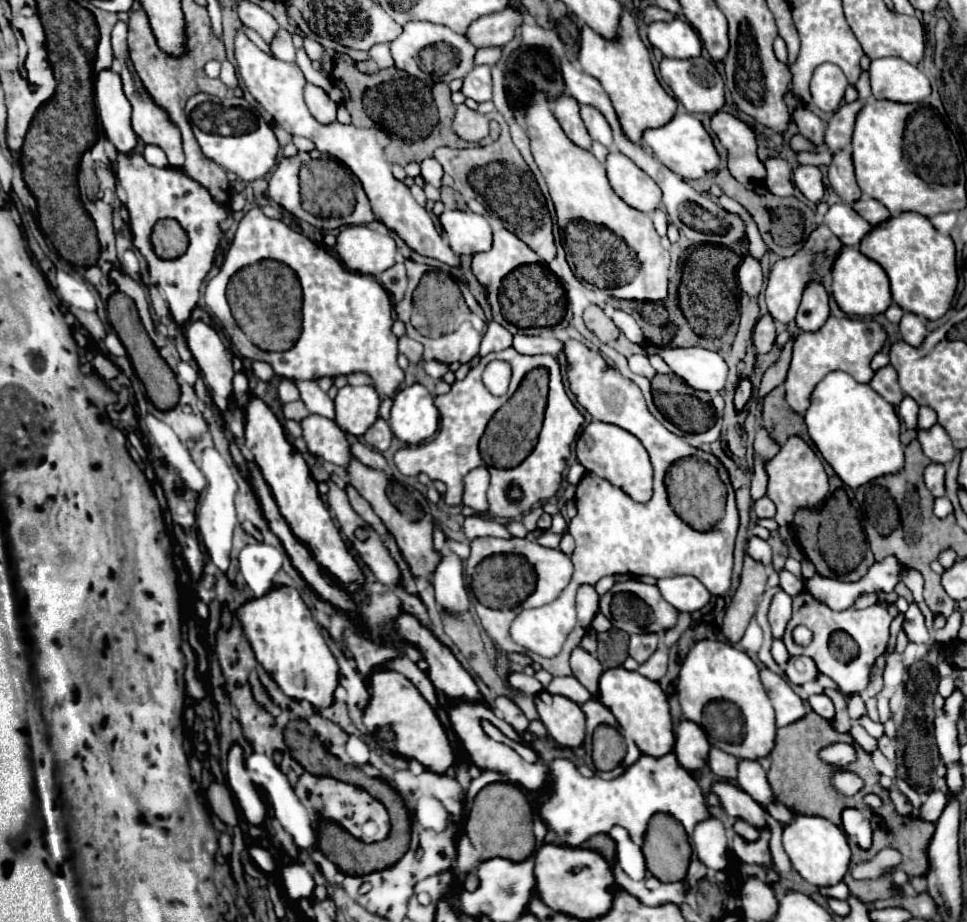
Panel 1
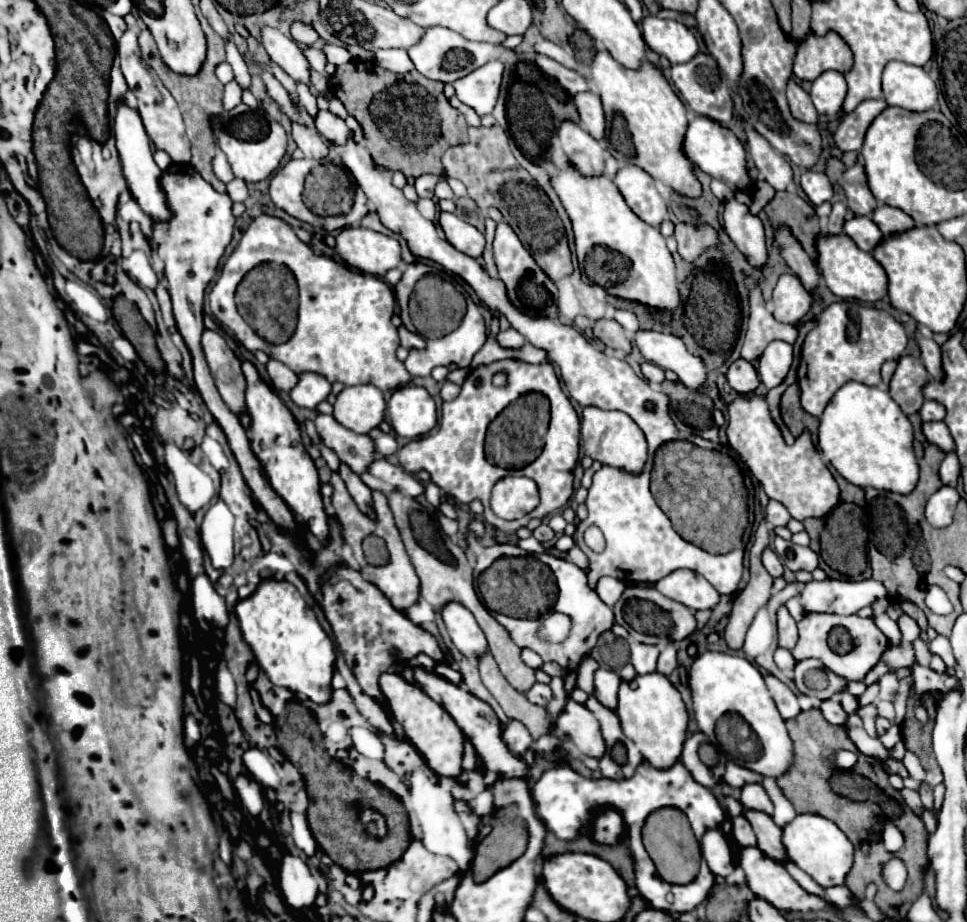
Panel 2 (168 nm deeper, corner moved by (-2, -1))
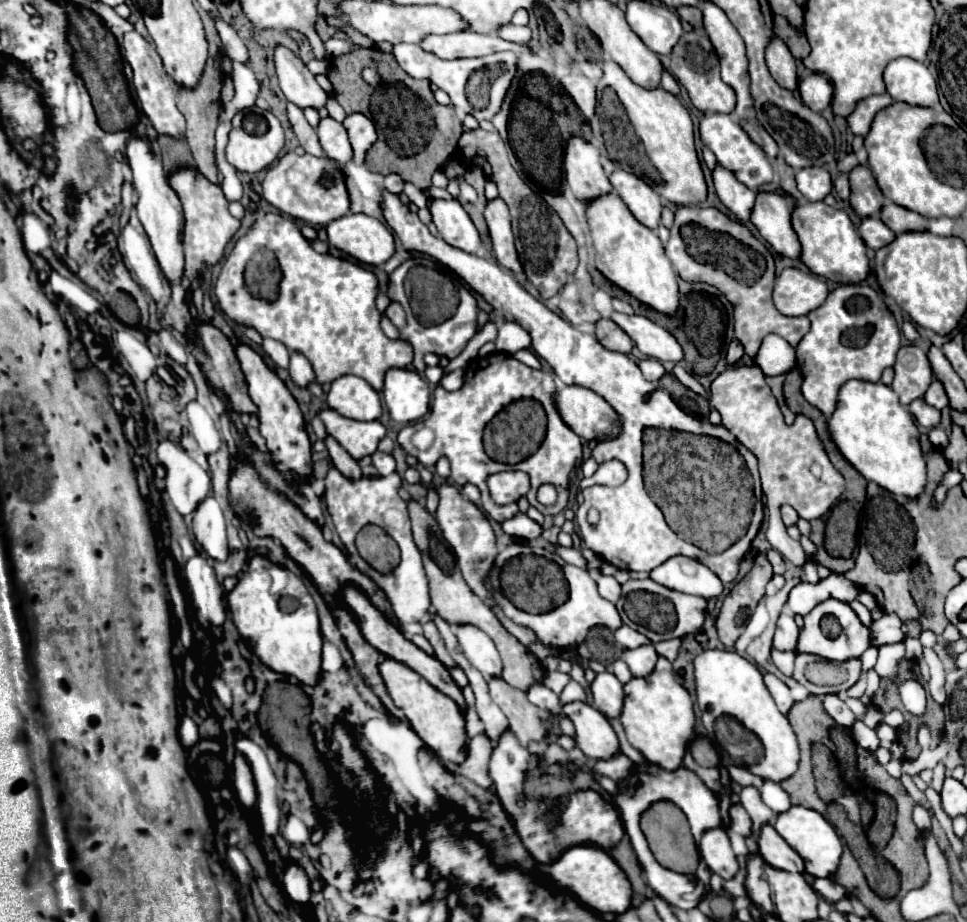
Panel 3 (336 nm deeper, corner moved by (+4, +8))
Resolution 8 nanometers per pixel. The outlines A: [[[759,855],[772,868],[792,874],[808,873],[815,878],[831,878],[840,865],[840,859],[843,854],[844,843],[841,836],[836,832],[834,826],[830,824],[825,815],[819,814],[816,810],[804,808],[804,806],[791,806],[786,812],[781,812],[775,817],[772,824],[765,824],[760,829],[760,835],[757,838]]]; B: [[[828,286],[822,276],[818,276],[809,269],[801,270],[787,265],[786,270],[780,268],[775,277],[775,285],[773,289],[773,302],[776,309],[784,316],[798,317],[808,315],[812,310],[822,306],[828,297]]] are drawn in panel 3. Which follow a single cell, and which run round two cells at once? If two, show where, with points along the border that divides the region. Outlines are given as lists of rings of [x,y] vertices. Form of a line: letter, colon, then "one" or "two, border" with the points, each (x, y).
A: two, border (772, 824), (775, 831), (803, 861), (805, 872)
B: one

